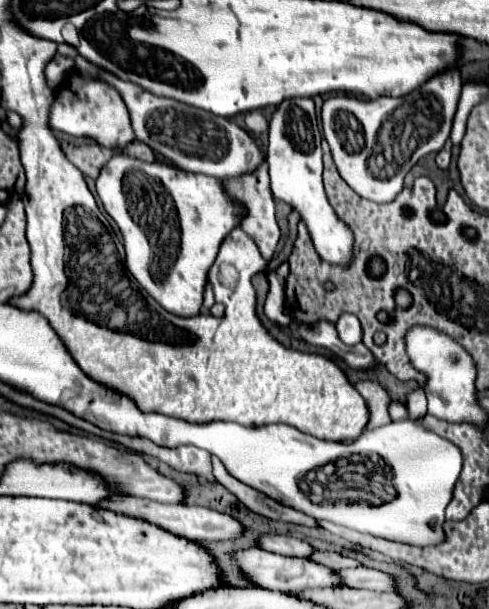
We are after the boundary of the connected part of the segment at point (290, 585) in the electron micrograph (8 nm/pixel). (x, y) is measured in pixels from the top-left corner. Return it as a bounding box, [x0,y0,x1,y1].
[232,549,340,593]

